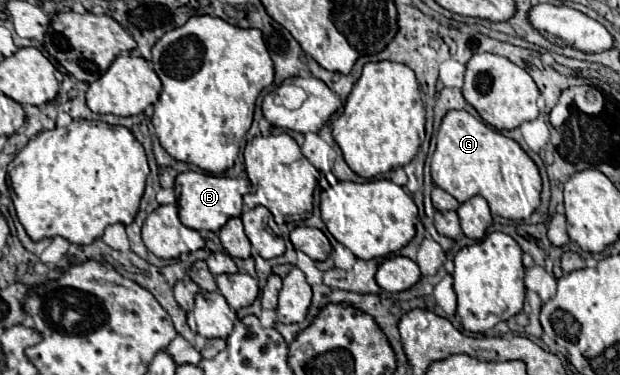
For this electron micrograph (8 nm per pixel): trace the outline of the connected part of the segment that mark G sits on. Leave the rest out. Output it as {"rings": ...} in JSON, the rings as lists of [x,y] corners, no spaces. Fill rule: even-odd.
{"rings":[[[463,110],[447,112],[437,130],[431,176],[435,186],[455,196],[457,202],[465,202],[479,194],[487,200],[493,214],[509,220],[529,218],[539,206],[541,176],[535,162],[515,140],[503,136]]]}

